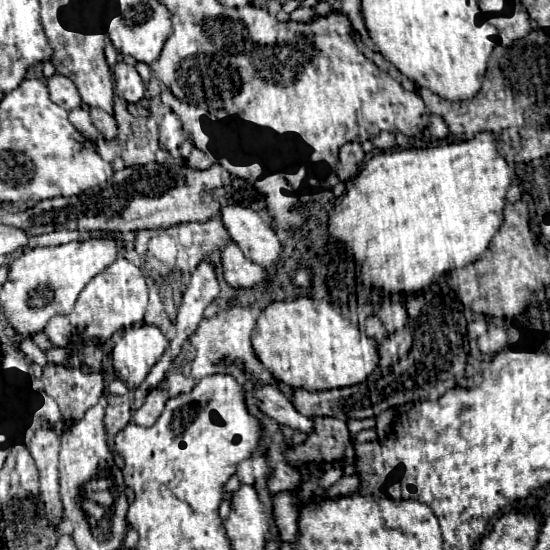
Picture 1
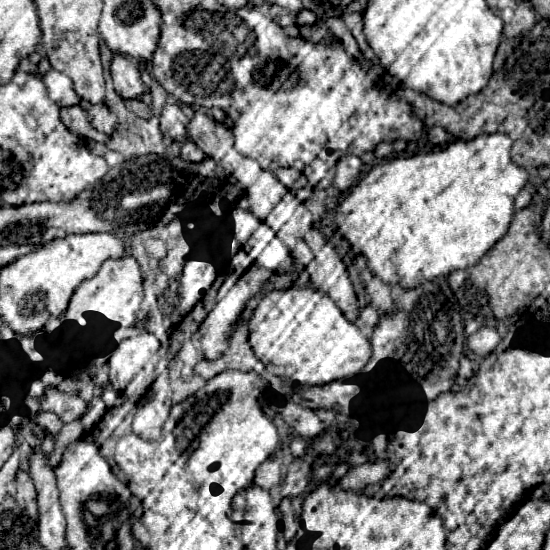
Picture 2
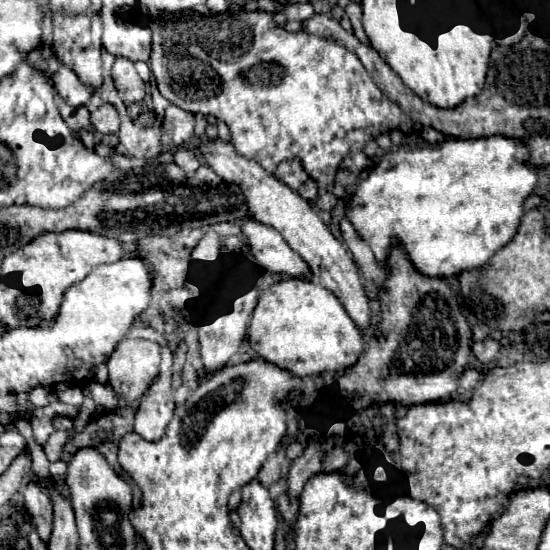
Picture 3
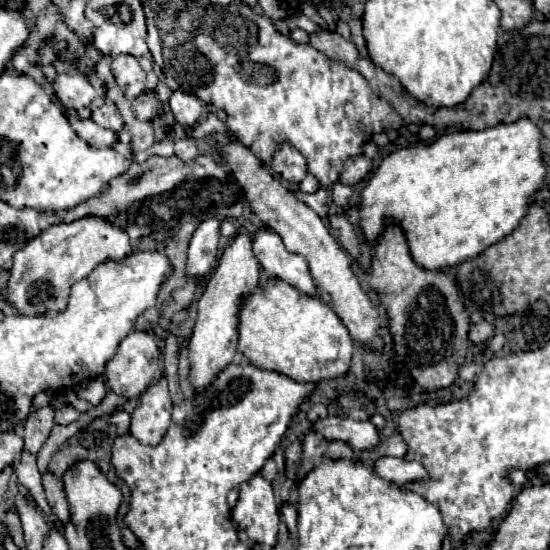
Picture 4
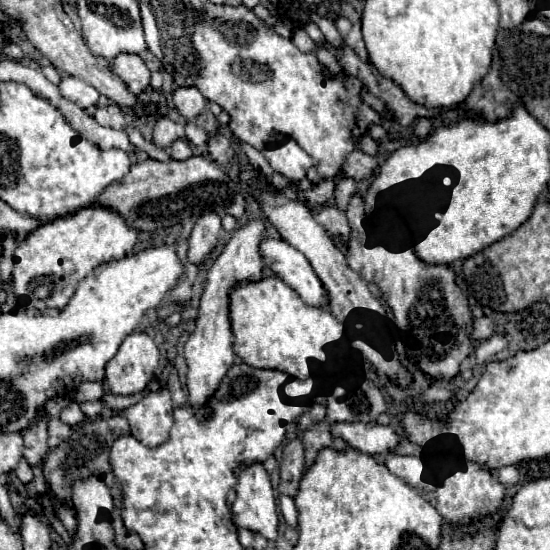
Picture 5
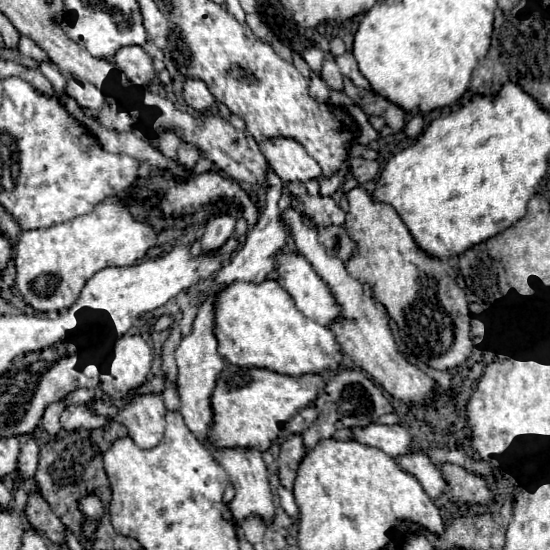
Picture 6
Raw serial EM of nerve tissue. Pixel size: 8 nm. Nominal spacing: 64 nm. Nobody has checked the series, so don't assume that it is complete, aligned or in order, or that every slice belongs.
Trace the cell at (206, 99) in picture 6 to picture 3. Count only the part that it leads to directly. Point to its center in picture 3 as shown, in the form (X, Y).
(179, 124)

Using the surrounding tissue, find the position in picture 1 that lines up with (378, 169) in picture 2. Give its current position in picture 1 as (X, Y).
(380, 156)

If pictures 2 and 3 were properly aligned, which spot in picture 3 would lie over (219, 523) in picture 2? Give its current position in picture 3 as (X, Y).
(218, 521)

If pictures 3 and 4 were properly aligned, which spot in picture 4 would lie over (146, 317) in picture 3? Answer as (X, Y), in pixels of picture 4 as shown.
(146, 313)

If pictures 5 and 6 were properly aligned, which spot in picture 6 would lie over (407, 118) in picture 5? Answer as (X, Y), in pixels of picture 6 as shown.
(402, 124)

